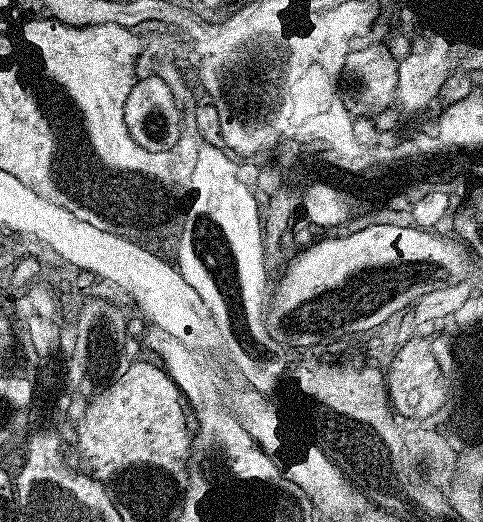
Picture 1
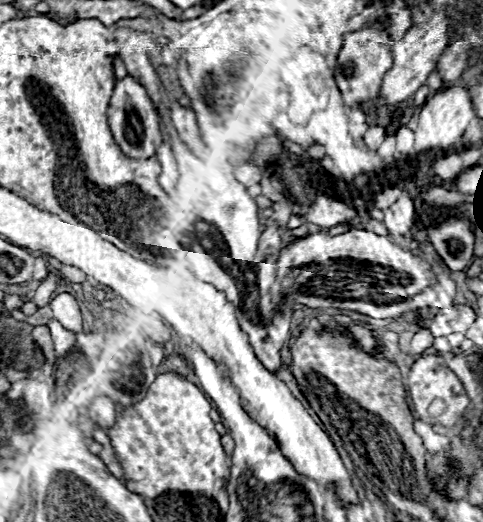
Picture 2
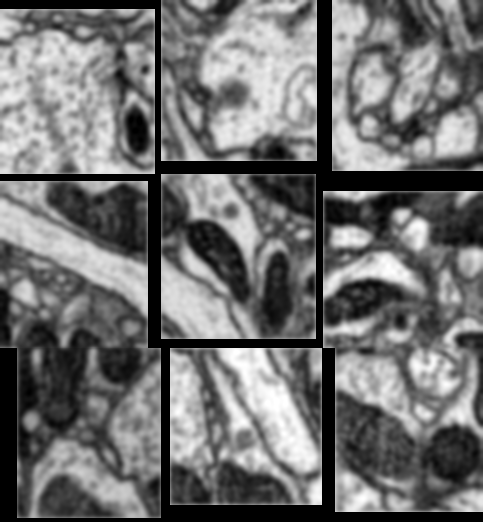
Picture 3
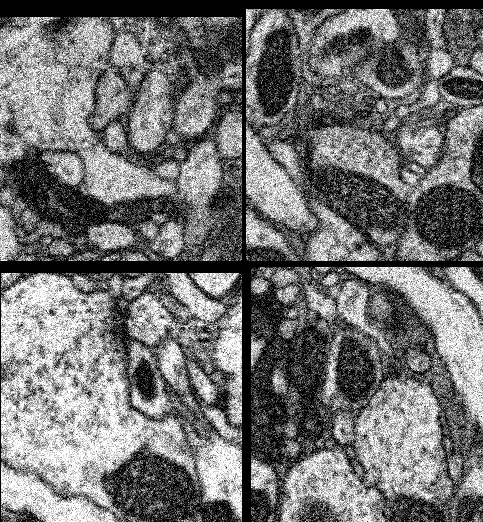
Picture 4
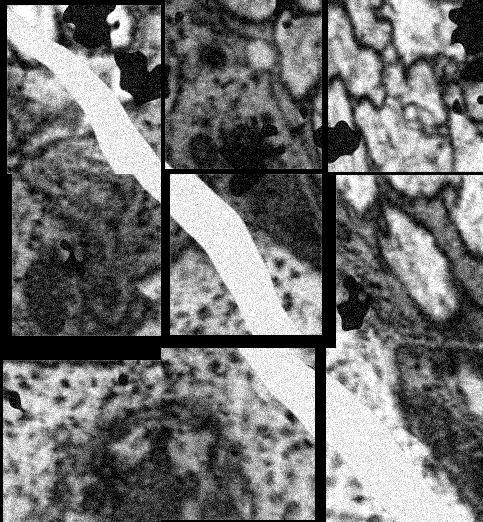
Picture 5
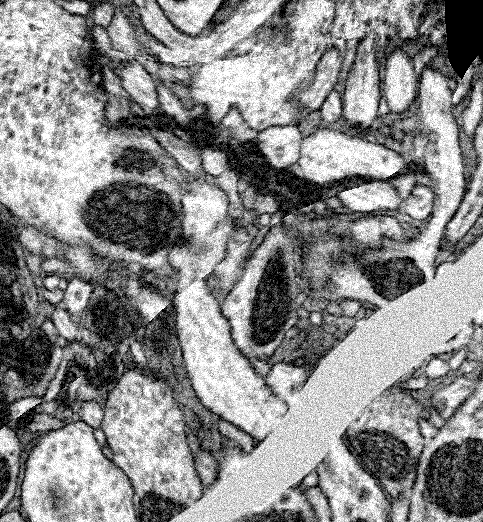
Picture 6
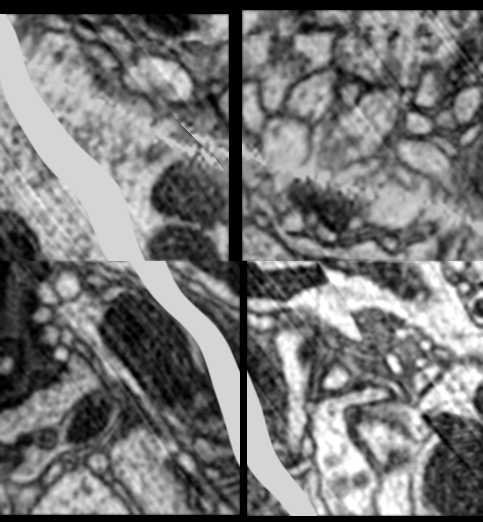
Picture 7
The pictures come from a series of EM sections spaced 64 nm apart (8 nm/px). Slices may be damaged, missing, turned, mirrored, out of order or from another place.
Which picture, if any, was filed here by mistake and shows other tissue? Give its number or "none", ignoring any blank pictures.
5

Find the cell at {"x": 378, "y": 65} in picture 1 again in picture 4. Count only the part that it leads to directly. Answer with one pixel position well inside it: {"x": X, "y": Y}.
{"x": 113, "y": 97}

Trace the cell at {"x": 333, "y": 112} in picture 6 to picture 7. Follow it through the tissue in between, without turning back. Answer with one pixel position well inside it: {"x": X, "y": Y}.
{"x": 349, "y": 93}

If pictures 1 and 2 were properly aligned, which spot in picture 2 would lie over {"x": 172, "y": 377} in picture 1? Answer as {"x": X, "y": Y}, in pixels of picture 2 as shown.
{"x": 199, "y": 386}

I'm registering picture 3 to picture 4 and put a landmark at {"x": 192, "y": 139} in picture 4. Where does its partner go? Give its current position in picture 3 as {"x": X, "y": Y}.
{"x": 445, "y": 114}

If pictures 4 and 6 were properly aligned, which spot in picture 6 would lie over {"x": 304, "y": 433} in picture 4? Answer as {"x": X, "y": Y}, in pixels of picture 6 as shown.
{"x": 53, "y": 407}

